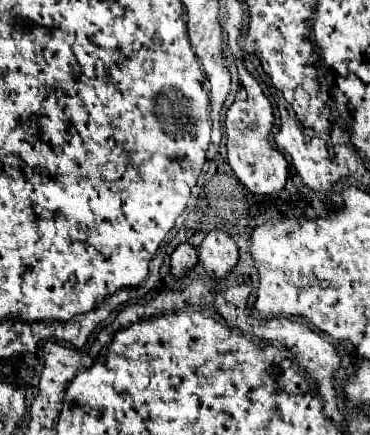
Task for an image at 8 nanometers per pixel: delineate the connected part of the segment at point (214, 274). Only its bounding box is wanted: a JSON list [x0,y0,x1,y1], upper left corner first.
[197,230,239,280]

